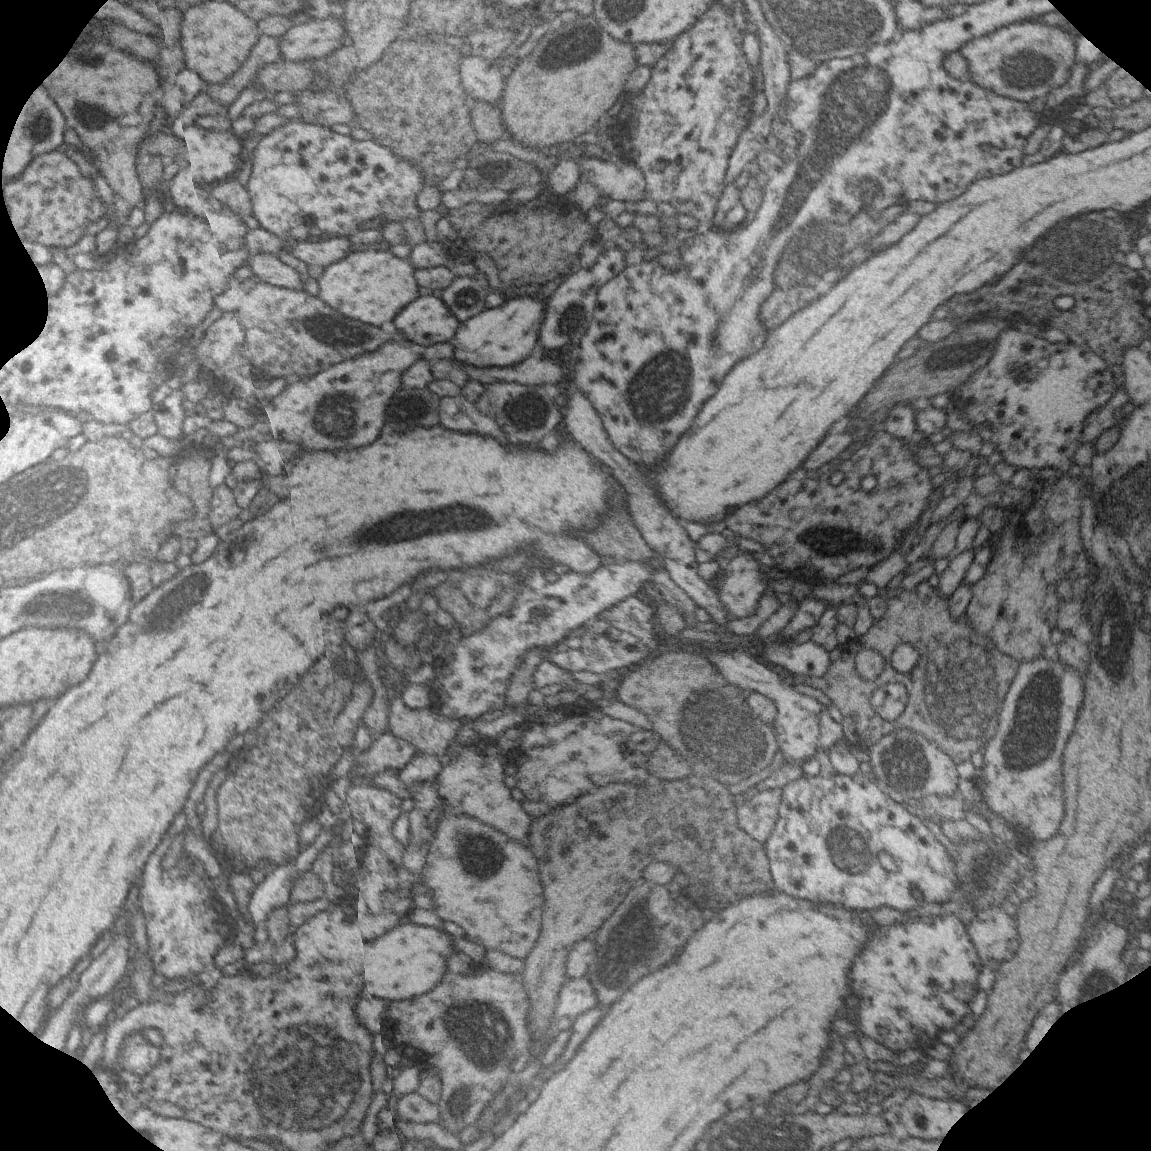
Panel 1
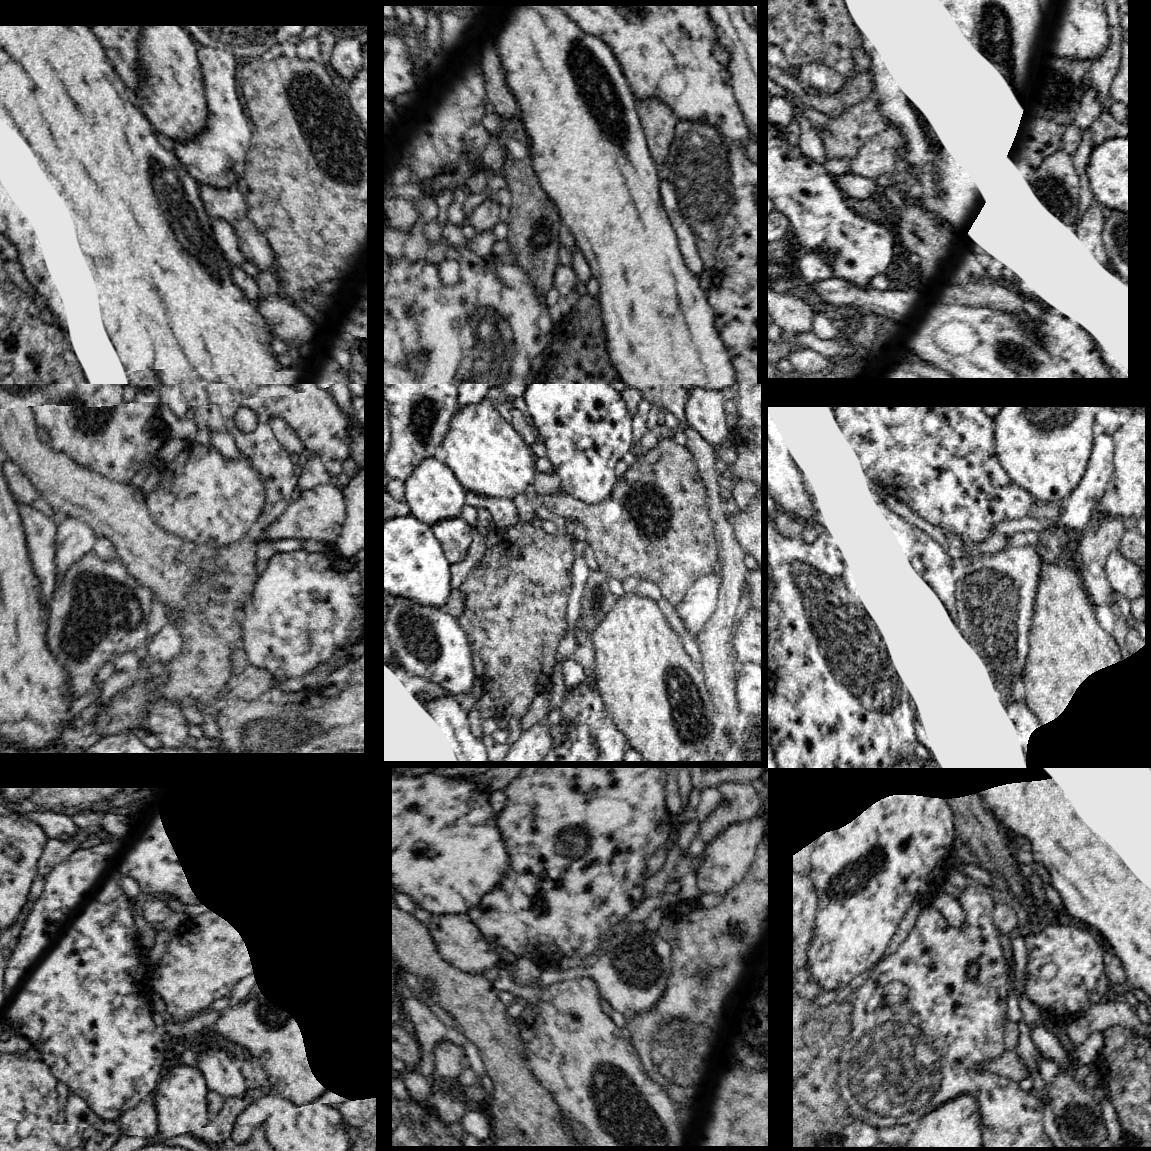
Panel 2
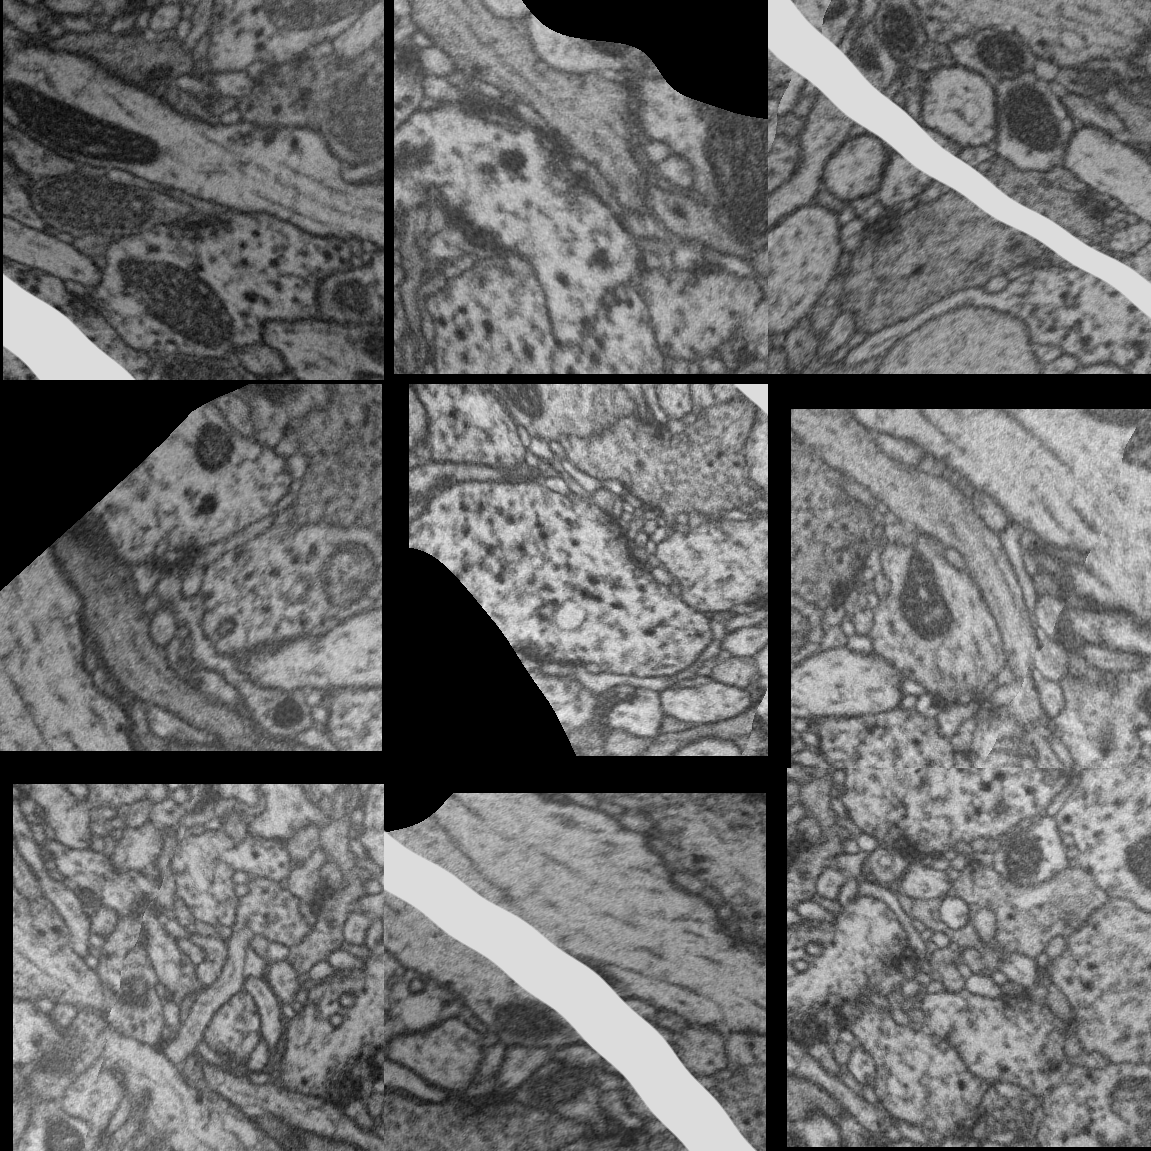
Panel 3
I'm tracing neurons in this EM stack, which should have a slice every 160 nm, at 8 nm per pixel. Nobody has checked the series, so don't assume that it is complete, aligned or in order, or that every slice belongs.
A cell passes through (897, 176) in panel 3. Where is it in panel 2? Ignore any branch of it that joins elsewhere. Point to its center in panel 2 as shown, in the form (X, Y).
(455, 535)

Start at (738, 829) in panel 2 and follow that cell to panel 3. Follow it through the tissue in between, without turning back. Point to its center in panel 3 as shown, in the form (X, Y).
(920, 883)

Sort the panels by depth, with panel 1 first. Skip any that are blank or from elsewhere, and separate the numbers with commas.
1, 2, 3

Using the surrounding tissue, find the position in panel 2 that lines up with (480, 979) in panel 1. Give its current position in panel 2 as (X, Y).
(132, 439)

